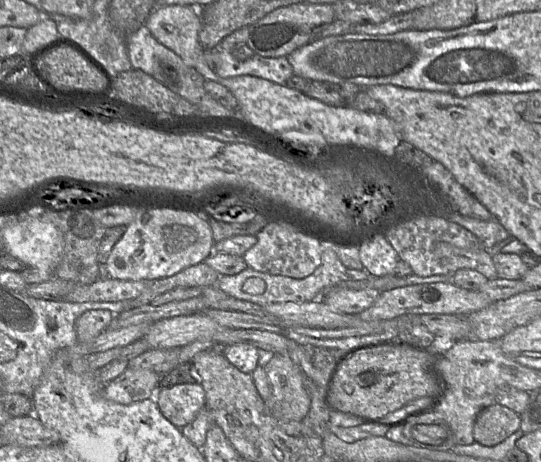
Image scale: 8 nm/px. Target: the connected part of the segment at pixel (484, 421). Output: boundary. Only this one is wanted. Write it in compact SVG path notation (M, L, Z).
M502 404L484 408L474 424L473 437L483 445L497 445L521 428L521 416Z

